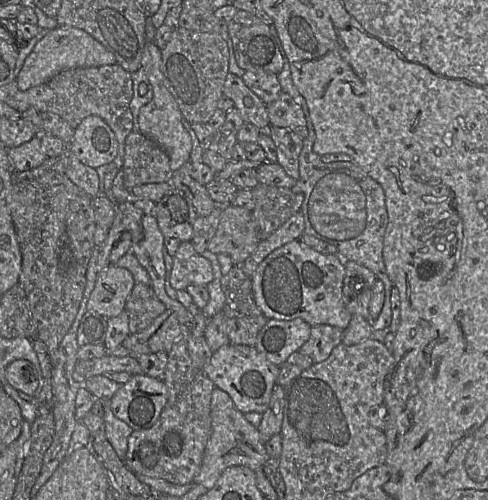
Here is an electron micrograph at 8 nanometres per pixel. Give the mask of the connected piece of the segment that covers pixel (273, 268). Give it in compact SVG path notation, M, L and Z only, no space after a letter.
M293 240L270 253L251 276L252 295L255 304L269 320L303 319L310 326L331 325L345 330L352 318L344 303L344 260L338 255L325 255Z

